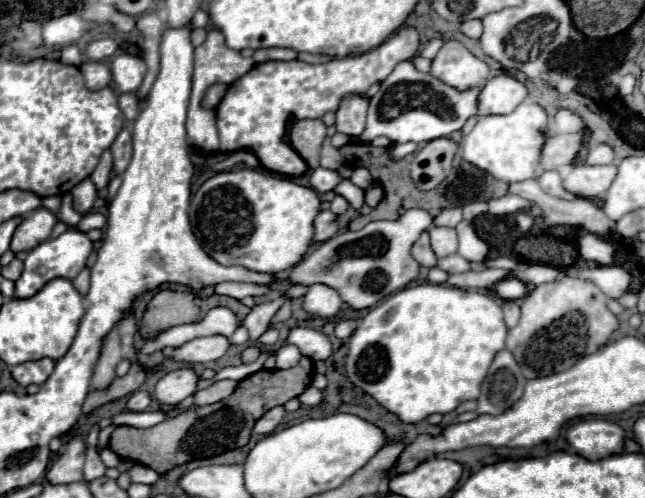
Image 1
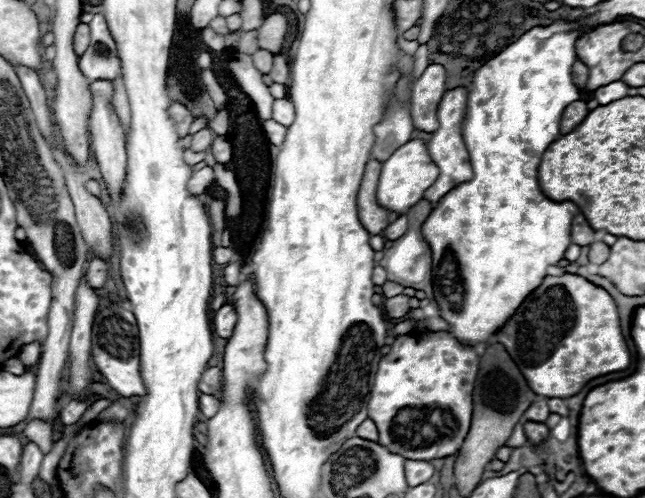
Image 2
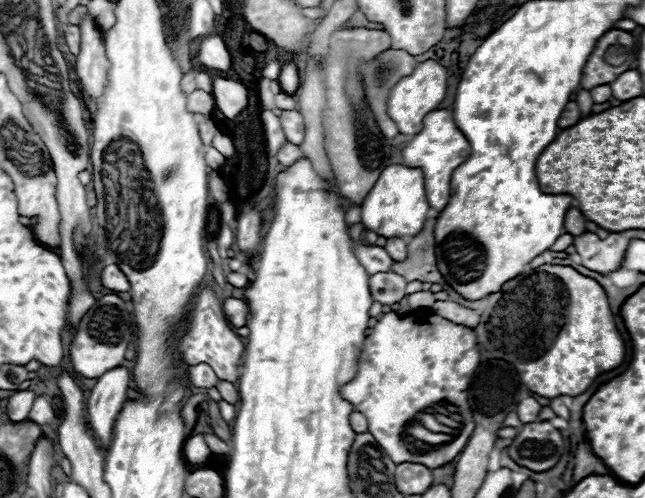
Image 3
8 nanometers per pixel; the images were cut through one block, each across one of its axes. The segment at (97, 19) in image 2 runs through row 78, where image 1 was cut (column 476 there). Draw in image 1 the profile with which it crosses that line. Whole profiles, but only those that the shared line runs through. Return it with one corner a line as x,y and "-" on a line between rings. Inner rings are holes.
410,60
398,62
394,70
380,82
380,90
370,98
366,128
358,136
360,142
368,144
378,136
388,136
396,144
404,142
430,142
434,138
450,136
460,130
464,122
478,114
476,112
476,96
480,88
470,88
458,92
456,88
448,88
444,82
436,80
430,74
422,74
414,68

